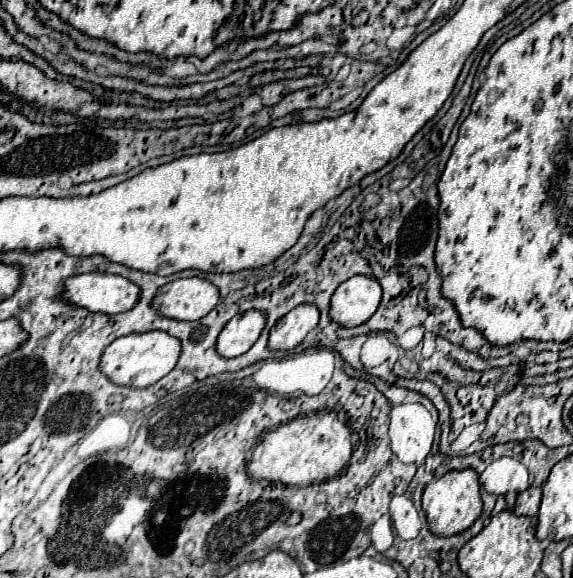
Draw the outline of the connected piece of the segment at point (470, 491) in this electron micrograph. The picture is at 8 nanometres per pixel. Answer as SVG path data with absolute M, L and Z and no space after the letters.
M474 469L462 471L448 471L440 479L426 485L422 493L422 509L428 519L428 527L434 535L450 537L466 531L482 513L482 499L480 499L480 481Z

